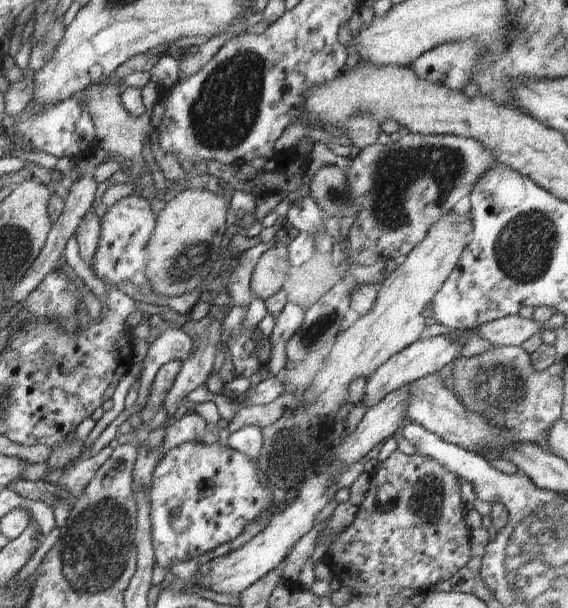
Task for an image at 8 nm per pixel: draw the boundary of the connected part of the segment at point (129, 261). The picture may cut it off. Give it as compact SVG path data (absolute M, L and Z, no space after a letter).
M128 196L114 204L106 210L100 221L100 240L98 240L98 250L92 260L92 270L94 276L104 282L104 284L116 284L130 280L138 288L140 294L152 292L152 286L144 274L146 266L146 246L150 242L152 230L156 226L156 216L151 210L151 205L144 198L138 196Z

